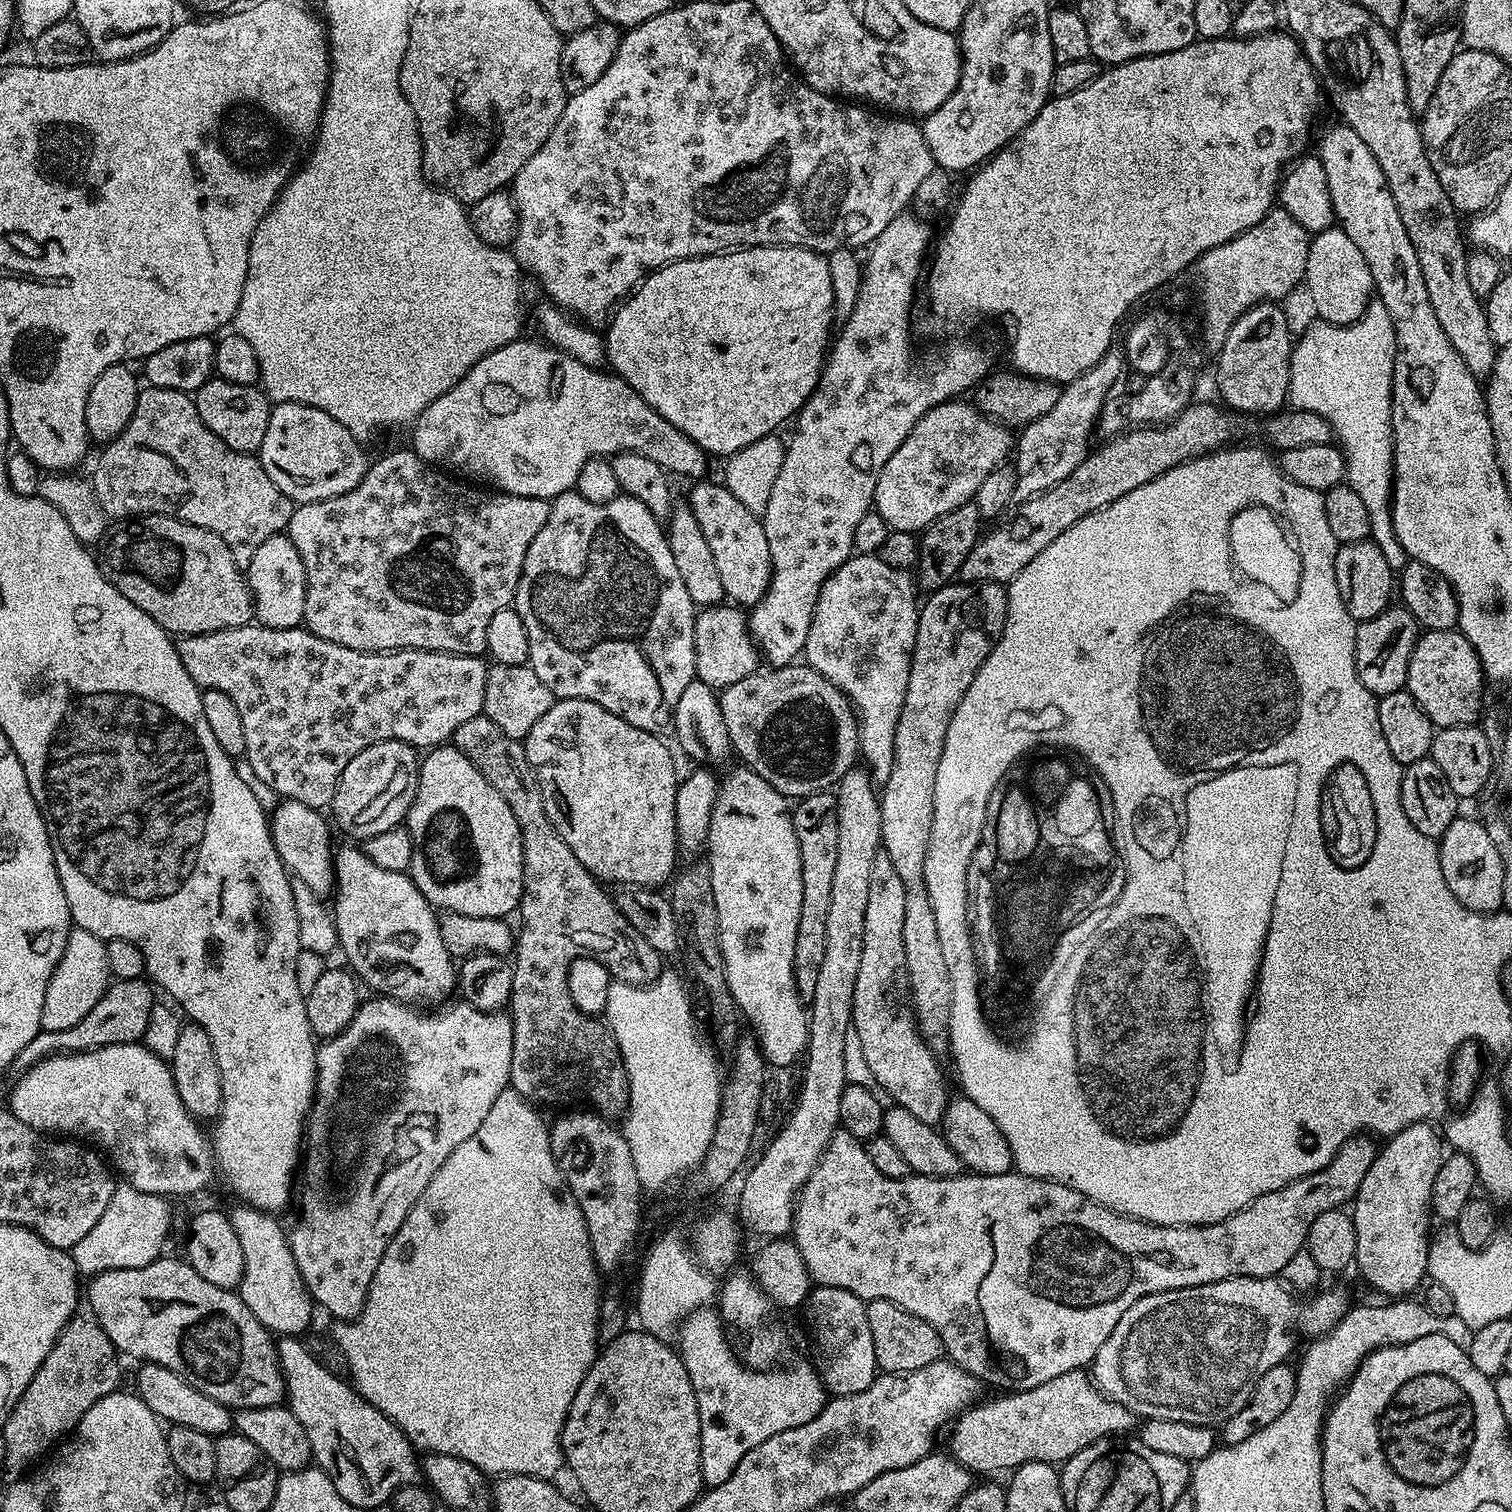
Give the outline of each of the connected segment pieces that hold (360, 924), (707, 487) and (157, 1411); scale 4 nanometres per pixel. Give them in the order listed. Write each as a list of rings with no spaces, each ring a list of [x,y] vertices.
[[[360,846],[337,847],[334,852],[334,863],[336,938],[339,951],[344,953],[347,967],[363,983],[365,980],[373,988],[373,993],[390,996],[393,1000],[411,1002],[416,1006],[436,1006],[448,998],[443,996],[454,992],[458,984],[458,964],[446,950],[433,905],[425,900],[418,886],[412,881],[411,875],[408,872],[382,870],[382,866],[375,864]]]
[[[696,482],[692,488],[692,493],[686,497],[686,503],[692,509],[694,518],[698,518],[698,526],[702,526],[702,535],[705,536],[707,544],[710,545],[710,550],[714,554],[714,563],[718,565],[718,575],[722,577],[722,586],[724,587],[724,595],[733,605],[736,606],[751,606],[756,604],[762,597],[768,593],[770,586],[770,578],[772,577],[772,559],[770,558],[770,542],[766,542],[766,530],[764,529],[764,521],[761,517],[755,516],[750,510],[746,510],[746,506],[742,506],[742,502],[738,502],[738,498],[734,498],[734,494],[730,494],[730,490],[724,487],[723,483],[716,484],[700,484],[704,482]]]
[[[141,1363],[136,1372],[135,1391],[150,1406],[154,1415],[169,1425],[181,1424],[194,1430],[202,1430],[202,1434],[213,1438],[225,1436],[234,1428],[234,1412],[222,1402],[210,1398],[210,1394],[202,1394],[202,1390],[194,1390],[190,1382],[186,1382],[174,1370],[157,1364]]]

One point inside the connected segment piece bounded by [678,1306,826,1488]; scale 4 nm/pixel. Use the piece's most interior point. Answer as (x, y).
(739, 1407)

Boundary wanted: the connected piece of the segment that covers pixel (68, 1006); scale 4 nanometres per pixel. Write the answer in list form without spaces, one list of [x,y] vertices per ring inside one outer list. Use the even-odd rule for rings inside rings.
[[[73,927],[66,942],[66,950],[50,978],[50,986],[46,986],[46,1002],[42,1006],[41,1029],[46,1032],[70,1030],[70,1026],[82,1022],[82,1018],[86,1018],[86,1014],[90,1014],[90,1010],[94,1010],[98,998],[102,998],[102,994],[108,988],[109,983],[110,973],[108,971],[108,963],[106,962],[105,941],[99,940],[94,934],[90,934],[90,930]]]

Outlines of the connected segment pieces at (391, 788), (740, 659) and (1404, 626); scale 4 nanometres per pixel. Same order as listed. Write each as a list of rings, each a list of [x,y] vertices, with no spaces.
[[[387,740],[374,746],[366,746],[366,750],[362,750],[362,754],[354,754],[354,758],[350,758],[350,766],[342,770],[342,778],[334,790],[330,805],[331,815],[334,820],[336,815],[337,822],[352,832],[358,831],[359,828],[371,829],[371,824],[404,791],[407,793],[413,787],[417,772],[418,752],[411,744],[401,740]]]
[[[728,602],[697,611],[694,622],[694,662],[696,679],[714,690],[723,690],[734,682],[742,682],[761,667],[762,657],[752,633],[748,630],[748,616]]]
[[[1389,606],[1382,614],[1359,621],[1356,626],[1356,669],[1362,686],[1377,698],[1401,691],[1408,683],[1410,654],[1417,639],[1416,619],[1403,606]]]

